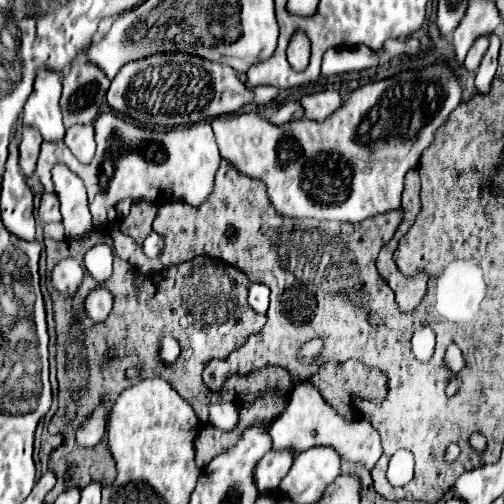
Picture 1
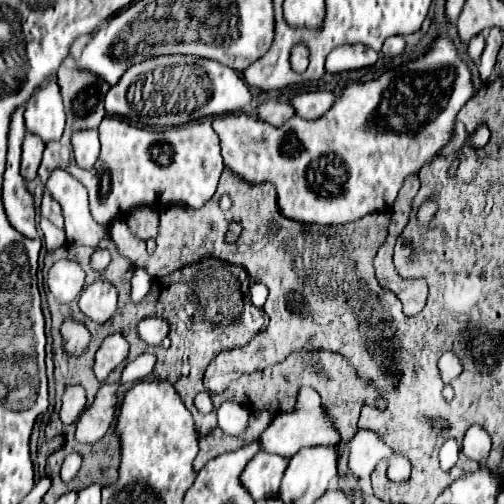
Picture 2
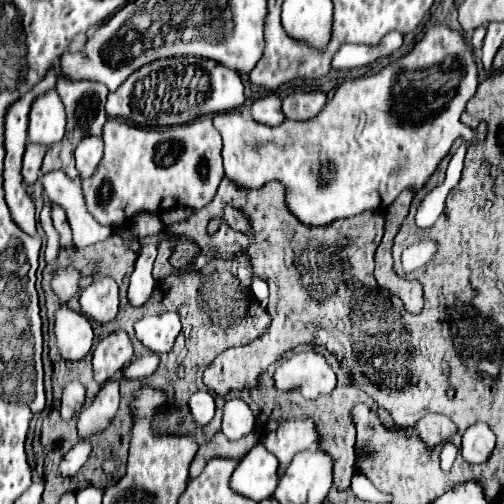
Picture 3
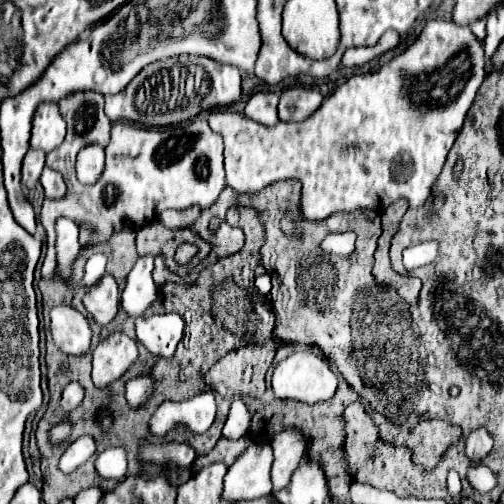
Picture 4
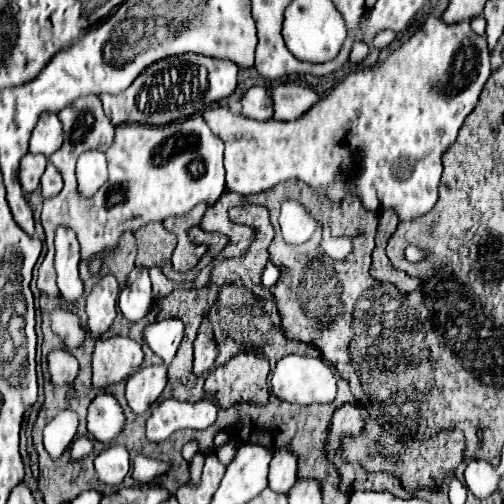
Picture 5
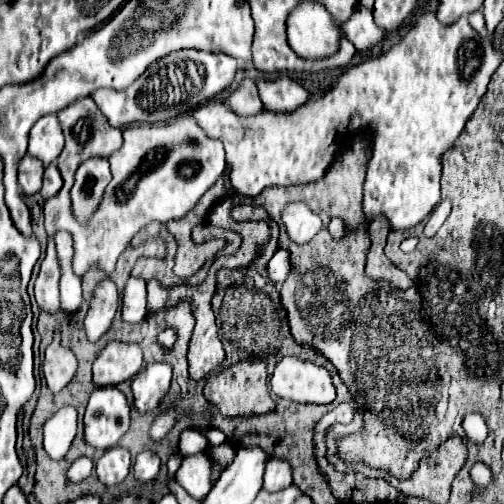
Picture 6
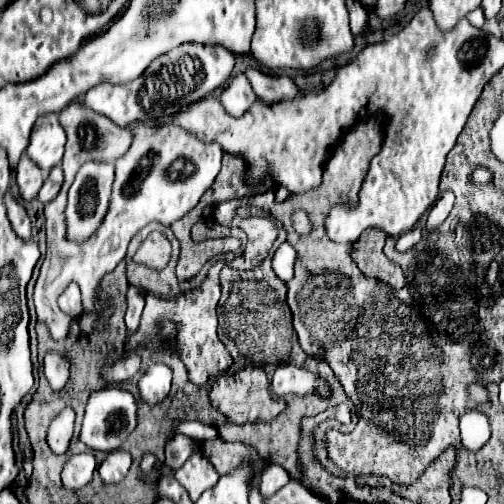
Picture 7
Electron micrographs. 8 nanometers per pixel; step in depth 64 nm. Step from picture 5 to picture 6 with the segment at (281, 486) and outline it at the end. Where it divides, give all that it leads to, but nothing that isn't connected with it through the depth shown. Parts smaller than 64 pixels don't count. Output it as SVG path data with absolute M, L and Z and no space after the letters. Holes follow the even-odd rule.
M268 460L266 472L264 472L264 490L266 492L278 492L292 484L292 470L288 462L284 460Z

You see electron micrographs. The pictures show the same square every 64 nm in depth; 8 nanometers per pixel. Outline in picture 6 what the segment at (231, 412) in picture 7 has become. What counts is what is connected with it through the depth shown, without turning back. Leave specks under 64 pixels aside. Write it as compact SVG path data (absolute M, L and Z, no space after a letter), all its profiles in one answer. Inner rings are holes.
M244 360L232 368L226 368L212 376L212 380L206 382L204 396L208 402L212 400L212 406L218 408L218 412L224 418L238 418L238 416L258 416L264 412L272 412L276 408L276 402L270 404L270 394L268 394L268 378L266 378L266 364L264 362L252 362Z

